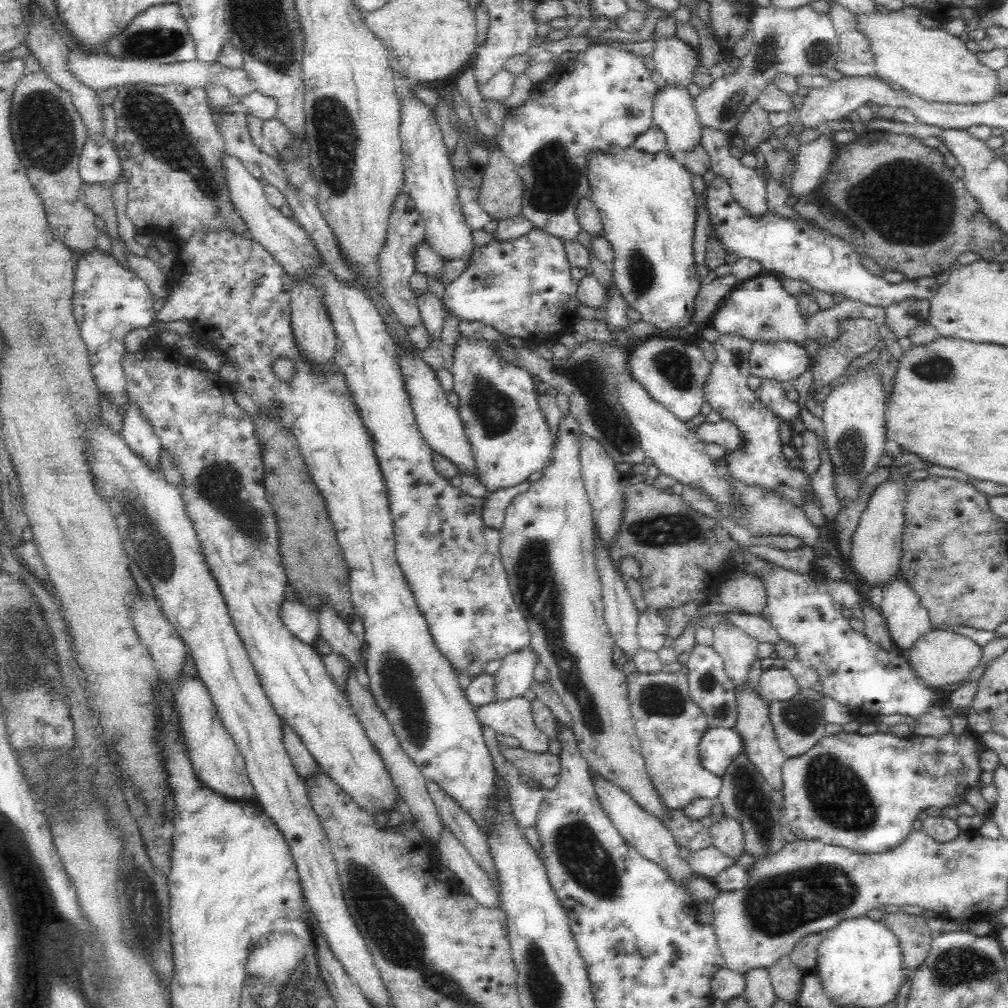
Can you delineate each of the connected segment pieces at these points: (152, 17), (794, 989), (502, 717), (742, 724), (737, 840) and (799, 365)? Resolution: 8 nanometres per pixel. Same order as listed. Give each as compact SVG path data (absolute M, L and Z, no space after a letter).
M166 3L148 8L116 36L107 40L104 51L120 60L150 60L171 64L196 59L196 47L179 3Z
M784 955L767 969L777 998L796 1005L805 970L796 966L789 955Z
M523 696L508 700L498 699L479 706L477 717L481 724L490 726L496 733L517 738L522 749L544 753L549 748L548 735L534 724L531 702Z
M750 687L738 693L735 699L738 714L736 724L733 727L742 737L748 759L758 768L758 771L762 774L762 777L773 791L783 793L784 779L782 779L782 770L787 759L777 744L777 738L772 728L770 717L768 716L768 702L759 698Z
M721 817L721 820L709 827L712 845L724 855L737 862L743 854L744 835L742 826L732 818Z
M754 342L750 350L752 376L762 379L792 381L806 370L809 364L804 347L792 342L763 344Z

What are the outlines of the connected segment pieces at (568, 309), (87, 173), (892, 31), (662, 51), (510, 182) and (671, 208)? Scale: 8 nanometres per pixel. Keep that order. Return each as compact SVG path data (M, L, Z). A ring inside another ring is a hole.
M532 227L520 238L507 241L493 239L483 246L475 246L469 266L453 282L446 285L444 304L446 309L458 316L460 321L480 321L489 324L504 337L512 339L515 343L550 343L553 338L560 338L571 328L579 316L577 300L579 284L571 276L570 261L564 241L552 236L544 230Z
M87 134L87 139L79 160L79 171L83 182L97 182L98 184L108 186L108 184L114 184L114 180L122 174L123 168L120 157L112 149L112 145L108 143L104 135L99 139L90 139L89 134Z
M905 5L899 11L878 10L875 13L855 15L859 28L868 37L872 52L875 56L876 73L898 84L914 96L928 102L946 104L978 104L988 102L1000 95L1007 94L999 87L998 72L982 64L982 61L973 54L959 36L954 36L940 27L923 27L918 21L919 10L916 7Z
M678 37L662 39L654 45L652 56L656 62L655 71L670 86L686 87L694 84L693 77L699 65L696 49Z
M501 149L493 150L489 156L489 165L483 170L479 184L478 203L480 207L497 221L520 215L524 185L514 168L514 163L504 155Z
M628 147L625 151L618 153L604 153L602 151L594 151L587 158L588 168L587 175L590 180L590 194L593 203L596 205L600 213L600 218L603 224L603 235L608 239L614 251L614 269L612 270L614 283L618 285L624 301L629 308L636 310L641 315L641 320L656 327L657 336L664 338L673 338L681 340L688 338L687 332L692 332L691 327L692 316L694 316L694 308L696 308L696 296L700 292L700 286L703 285L703 279L696 273L696 263L694 262L692 242L694 242L694 228L697 214L697 199L698 195L694 193L693 174L686 169L682 161L676 157L672 157L666 153L666 150L648 154L636 150L636 148Z

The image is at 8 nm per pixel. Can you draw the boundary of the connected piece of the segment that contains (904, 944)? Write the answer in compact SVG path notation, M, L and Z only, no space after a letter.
M904 911L889 914L882 920L896 935L902 949L903 964L911 973L927 960L930 954L932 931L923 916L914 916Z

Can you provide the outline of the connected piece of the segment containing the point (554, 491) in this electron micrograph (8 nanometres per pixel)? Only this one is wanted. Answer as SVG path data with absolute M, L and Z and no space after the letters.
M570 412L563 415L555 434L554 448L542 475L530 484L528 490L516 494L505 510L504 522L499 530L502 567L506 571L515 605L528 625L530 645L536 651L538 662L547 668L548 682L571 714L573 733L583 758L590 768L623 789L645 812L658 819L668 819L669 809L657 796L640 753L640 739L636 735L627 697L626 677L612 660L614 643L605 623L600 575L595 565L593 514L581 473L580 443L584 434L580 423Z

